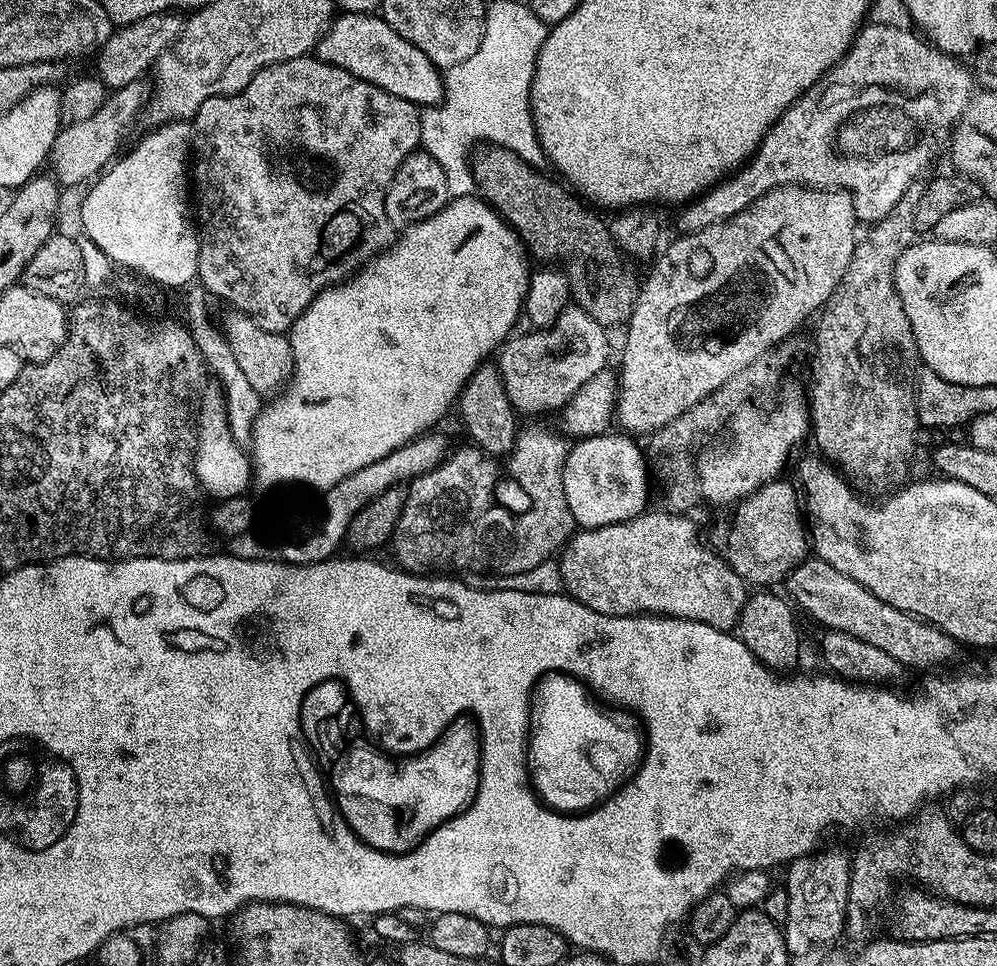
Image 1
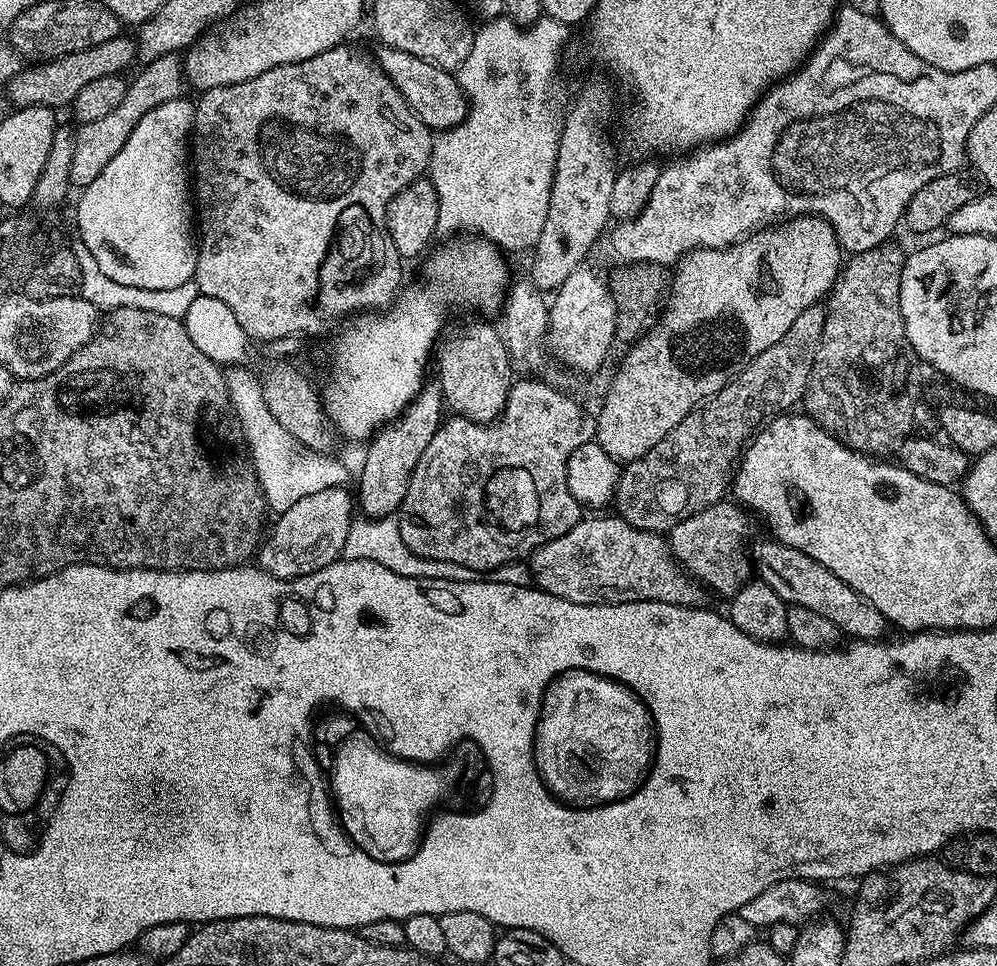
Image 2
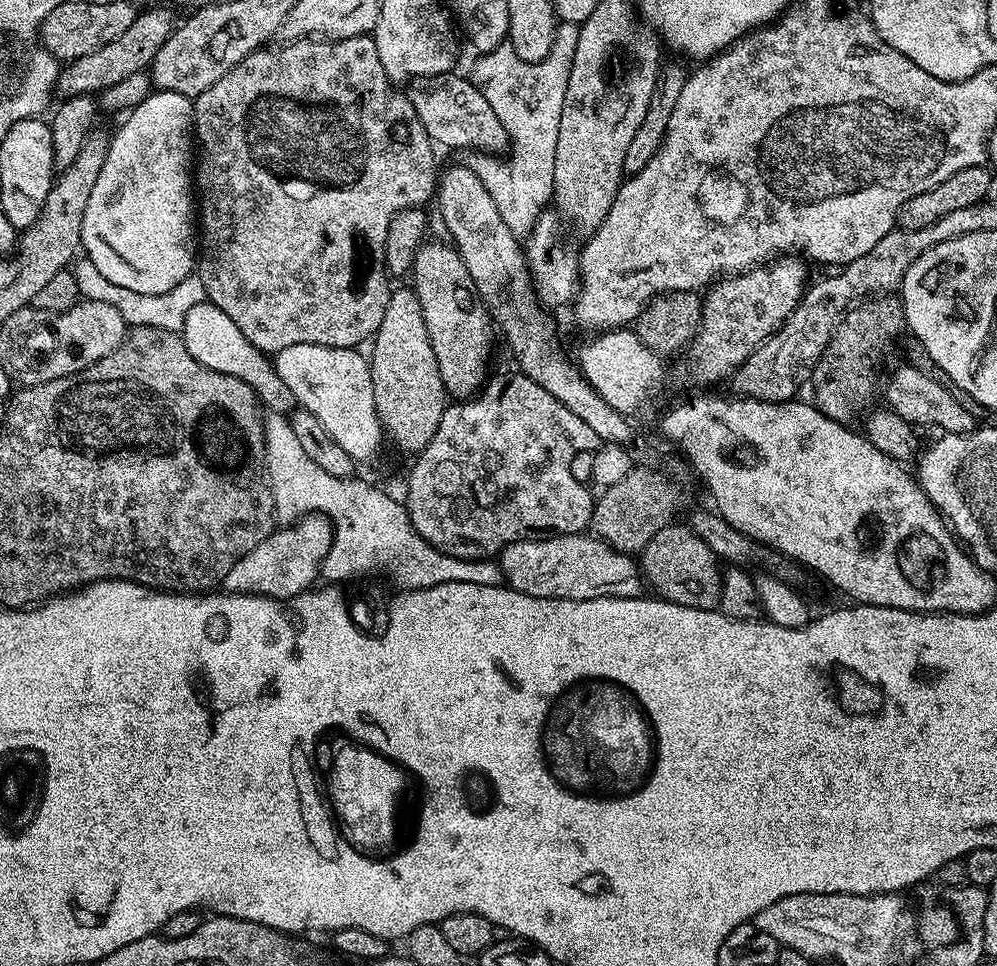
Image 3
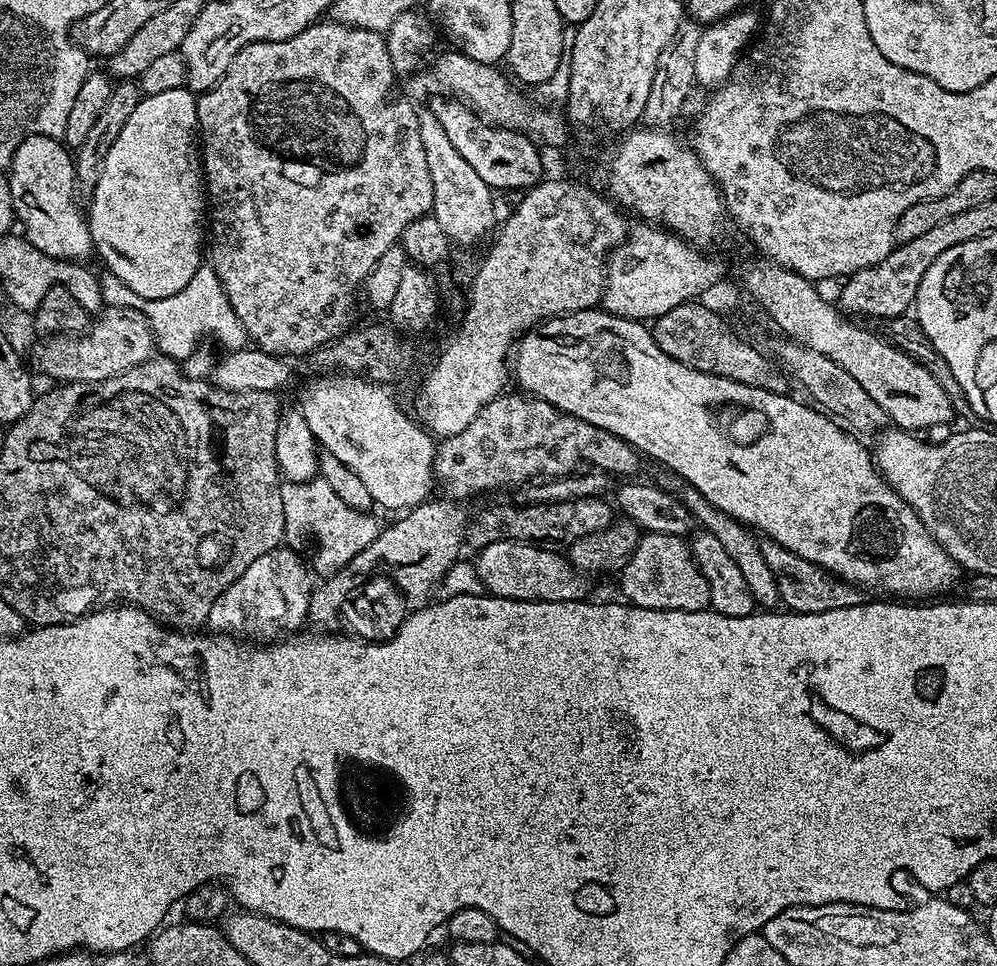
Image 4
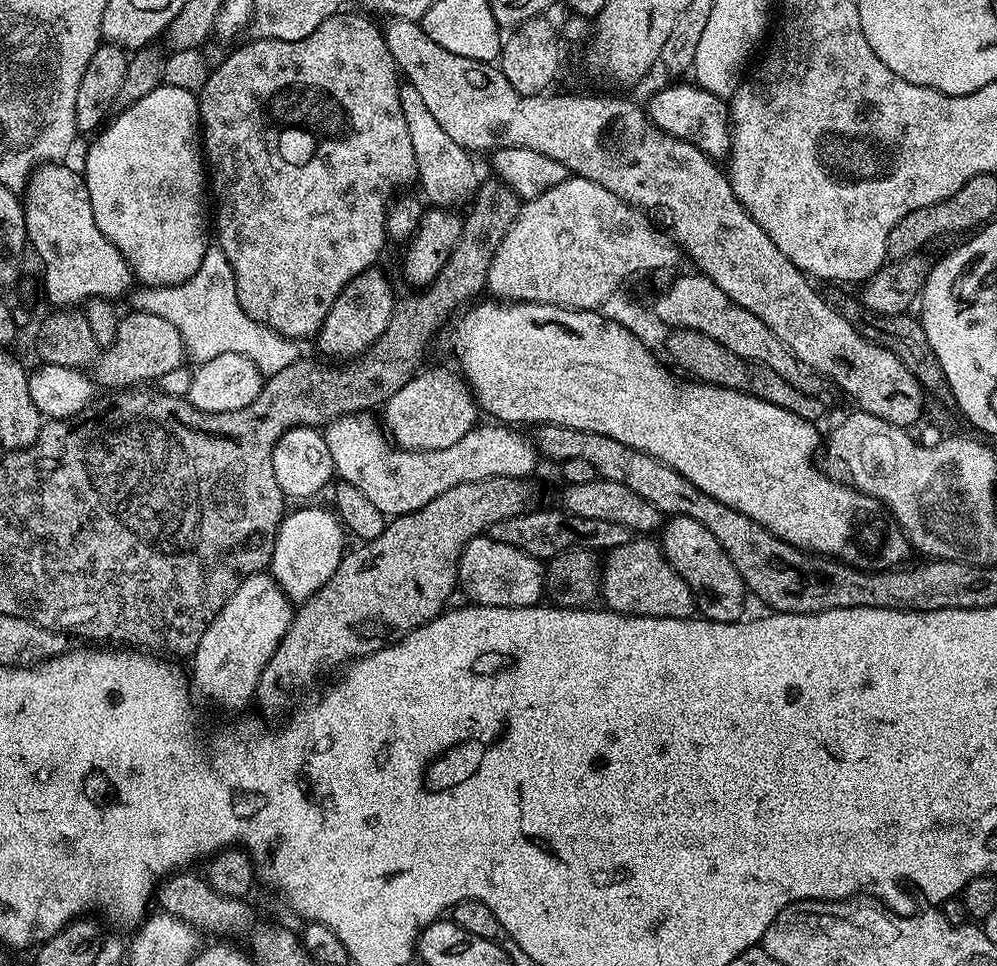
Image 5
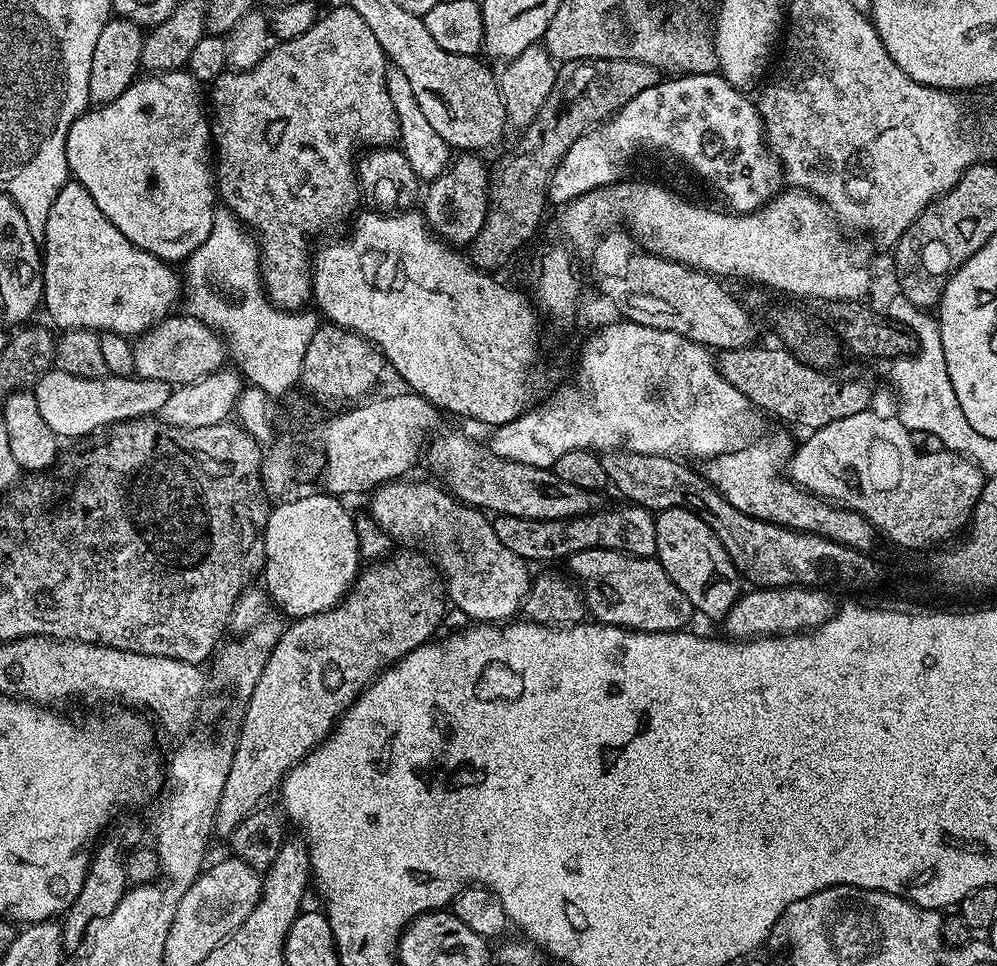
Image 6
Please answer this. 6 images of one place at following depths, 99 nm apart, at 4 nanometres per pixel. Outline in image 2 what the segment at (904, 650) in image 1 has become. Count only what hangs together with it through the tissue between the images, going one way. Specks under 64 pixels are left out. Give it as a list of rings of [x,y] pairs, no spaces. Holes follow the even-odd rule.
[[[775,538],[767,539],[760,540],[757,544],[755,541],[751,545],[750,559],[754,565],[755,575],[762,582],[766,582],[766,586],[770,586],[770,590],[774,590],[774,594],[778,594],[778,598],[782,598],[785,604],[795,608],[806,606],[806,610],[814,610],[817,614],[830,618],[830,622],[834,622],[834,626],[838,626],[841,633],[848,638],[880,640],[885,635],[883,632],[884,628],[886,629],[886,621],[882,613],[874,610],[874,606],[870,606],[870,602],[866,602],[866,598],[862,598],[854,590],[850,590],[850,586],[846,586],[846,582],[842,582],[842,578],[838,578],[838,574],[826,570],[826,566],[822,566],[822,562],[814,562],[814,558],[810,558],[810,554],[802,554],[802,550],[794,550]]]

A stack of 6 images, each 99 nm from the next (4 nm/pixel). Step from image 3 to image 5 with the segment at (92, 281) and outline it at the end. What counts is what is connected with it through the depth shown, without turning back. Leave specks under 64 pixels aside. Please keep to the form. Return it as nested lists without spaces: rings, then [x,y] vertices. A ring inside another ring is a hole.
[[[219,246],[209,247],[205,251],[199,265],[188,278],[180,284],[169,284],[167,286],[144,286],[144,289],[131,297],[133,309],[150,314],[158,314],[158,318],[166,318],[180,331],[181,338],[184,339],[184,351],[189,357],[192,356],[196,362],[203,362],[210,358],[218,358],[218,354],[242,354],[254,362],[254,366],[265,377],[278,374],[278,370],[286,370],[298,359],[296,352],[297,341],[295,339],[281,336],[273,328],[267,328],[265,324],[260,324],[238,302],[238,290],[236,289],[236,279],[232,263],[226,258],[223,248]]]

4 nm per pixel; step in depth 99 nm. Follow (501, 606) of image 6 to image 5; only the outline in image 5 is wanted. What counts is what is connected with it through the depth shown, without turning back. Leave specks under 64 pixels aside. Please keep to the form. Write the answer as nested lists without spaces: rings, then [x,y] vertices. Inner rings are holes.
[[[481,534],[464,547],[458,565],[458,584],[469,601],[482,606],[502,606],[503,608],[531,608],[541,603],[544,590],[545,565],[529,552],[518,550],[506,542],[496,540],[491,534]]]

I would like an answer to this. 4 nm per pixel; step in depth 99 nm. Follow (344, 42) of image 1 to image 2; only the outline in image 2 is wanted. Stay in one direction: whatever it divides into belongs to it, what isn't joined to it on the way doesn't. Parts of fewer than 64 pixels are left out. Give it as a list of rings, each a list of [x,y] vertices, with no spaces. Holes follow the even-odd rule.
[[[389,48],[379,49],[378,63],[380,69],[394,82],[394,86],[406,98],[406,102],[418,114],[418,118],[427,128],[443,130],[453,128],[468,117],[468,99],[455,75],[447,68],[439,68],[422,58],[414,58],[414,54],[406,54],[404,50]]]

